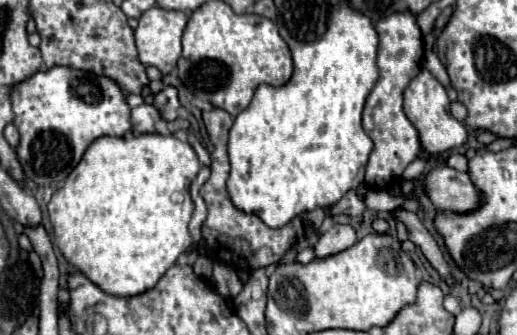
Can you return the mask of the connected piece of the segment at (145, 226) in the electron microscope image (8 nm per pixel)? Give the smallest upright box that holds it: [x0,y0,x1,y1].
[48,133,200,297]

